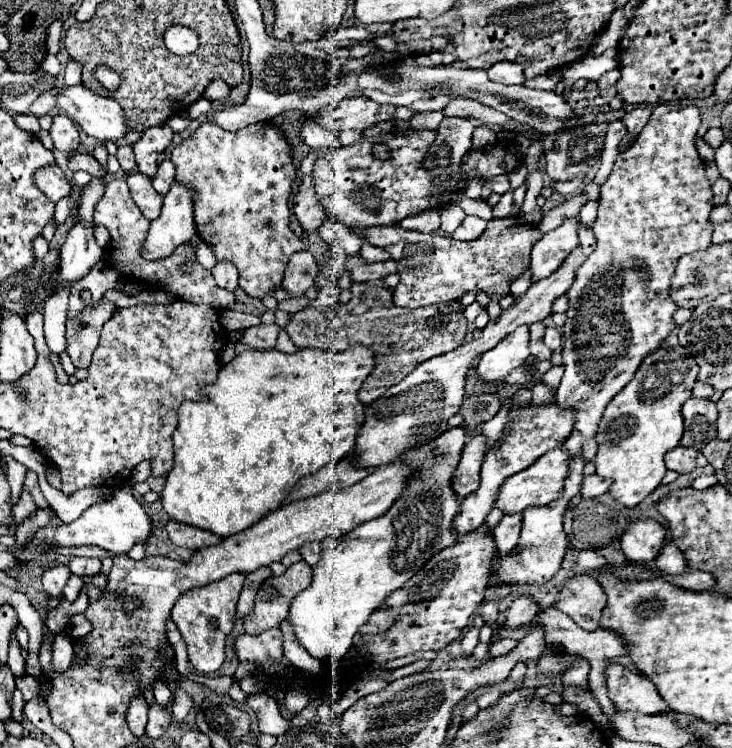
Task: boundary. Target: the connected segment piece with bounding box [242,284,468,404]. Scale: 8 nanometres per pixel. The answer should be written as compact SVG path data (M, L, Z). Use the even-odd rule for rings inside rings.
M352 284L352 300L348 304L336 306L332 312L308 306L288 316L290 320L286 328L280 328L278 324L250 326L248 330L244 330L242 342L256 350L268 350L274 348L276 336L284 330L298 348L324 348L342 352L354 344L368 346L374 352L376 366L358 390L358 398L362 404L370 404L380 398L390 386L398 384L420 362L458 348L468 332L468 320L464 318L464 306L460 304L460 300L412 310L398 308L392 304L392 292L384 286L370 286L358 298L358 284Z

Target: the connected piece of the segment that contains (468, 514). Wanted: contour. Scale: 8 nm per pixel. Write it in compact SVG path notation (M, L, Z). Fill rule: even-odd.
M528 402L520 410L516 410L516 420L512 420L502 430L502 436L486 452L484 462L482 462L482 470L480 470L480 476L482 476L480 488L462 500L460 514L454 520L454 530L458 534L468 534L468 532L478 530L484 524L484 518L488 516L488 512L494 508L494 500L498 496L498 490L500 490L504 478L528 468L548 450L560 448L572 432L574 416L576 416L576 410L564 410L556 402L542 404L542 406L534 406L532 402Z

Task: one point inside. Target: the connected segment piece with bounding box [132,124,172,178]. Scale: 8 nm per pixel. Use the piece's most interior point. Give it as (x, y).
(156, 139)

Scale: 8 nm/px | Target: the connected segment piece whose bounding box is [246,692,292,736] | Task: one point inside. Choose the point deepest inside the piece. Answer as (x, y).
(270, 721)

